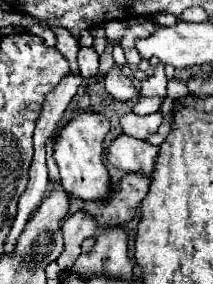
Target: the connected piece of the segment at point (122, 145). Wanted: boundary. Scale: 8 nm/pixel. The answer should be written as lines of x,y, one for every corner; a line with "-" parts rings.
119,135
107,147
107,161
125,173
149,175
153,173
153,163
157,159
157,153
159,147
147,141
133,139
129,135

